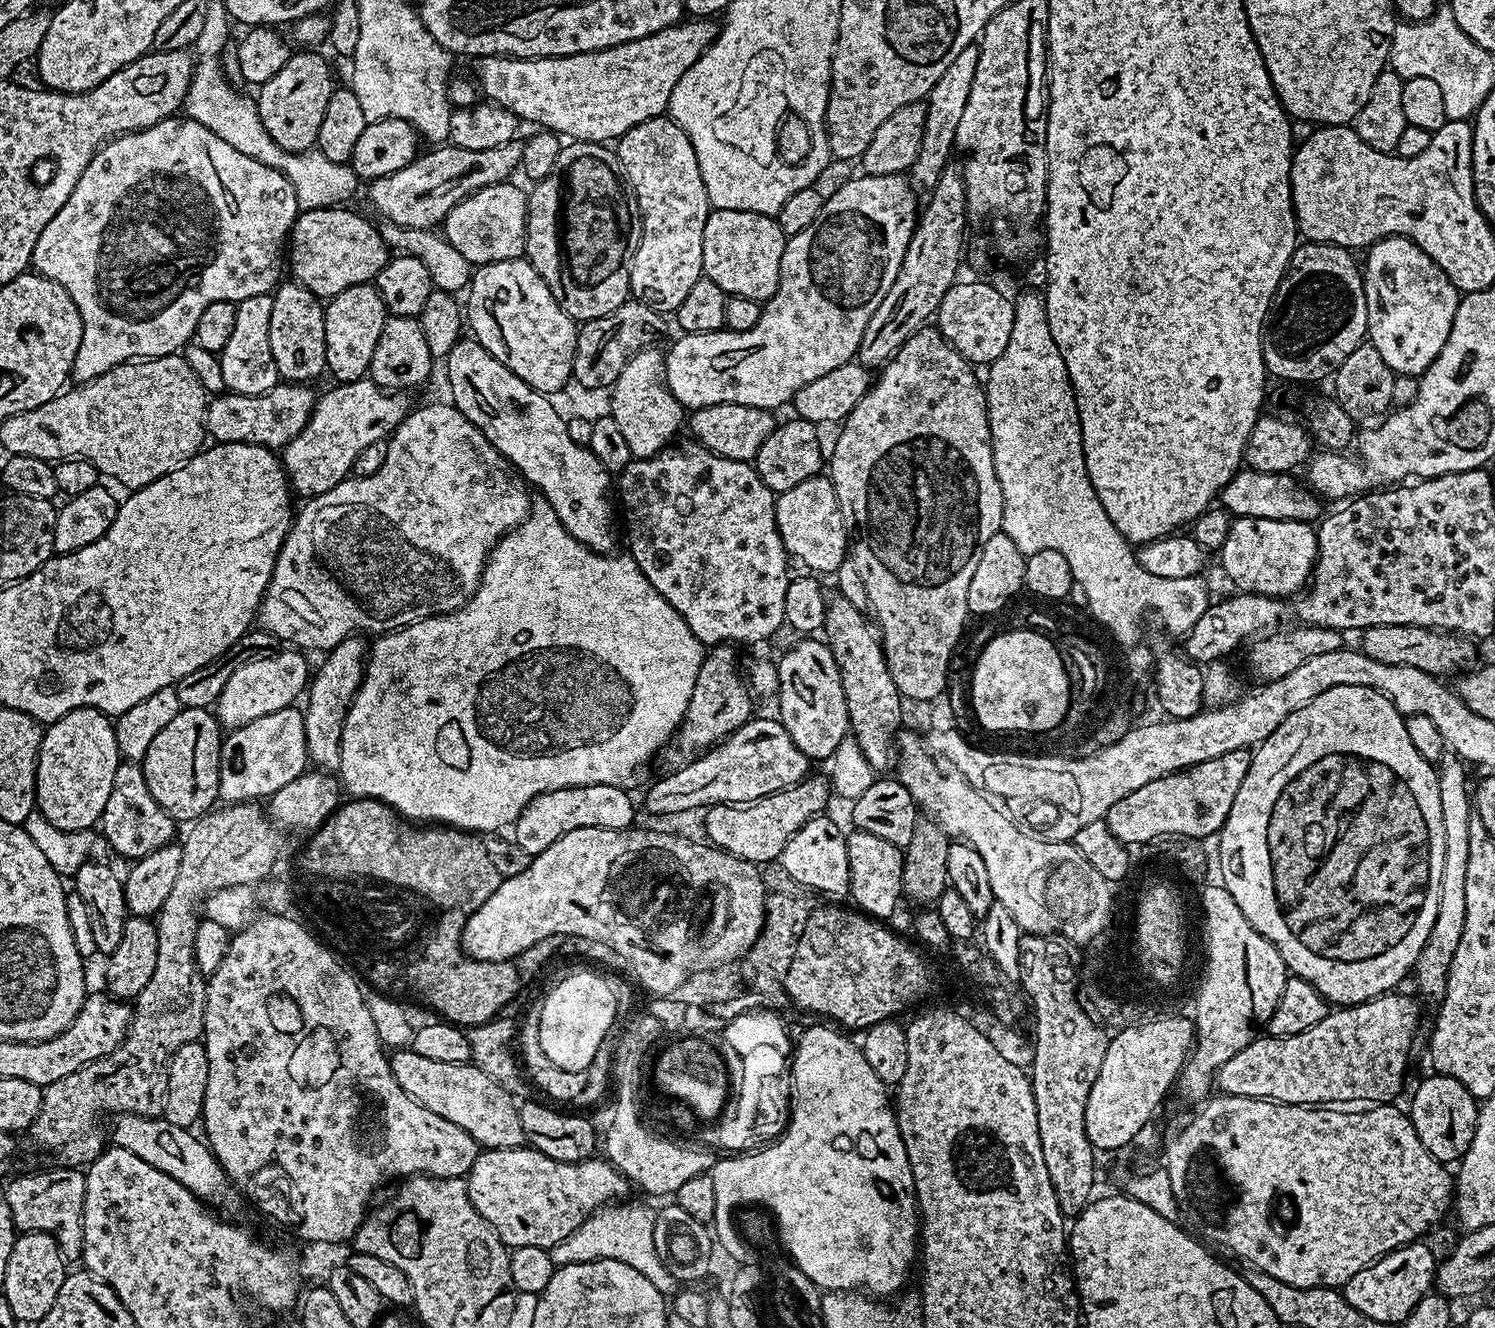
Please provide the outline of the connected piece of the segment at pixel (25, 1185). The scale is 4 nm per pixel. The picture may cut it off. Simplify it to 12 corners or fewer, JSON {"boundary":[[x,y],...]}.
{"boundary":[[79,1167],[9,1179],[17,1233],[48,1232],[65,1261],[84,1251]]}

